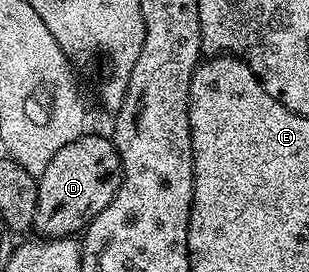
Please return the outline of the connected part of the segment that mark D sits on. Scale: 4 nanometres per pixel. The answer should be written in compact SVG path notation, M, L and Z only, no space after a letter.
M90 131L83 132L72 143L64 143L56 155L52 155L52 163L44 167L42 174L36 178L38 183L38 210L34 216L33 228L39 229L43 238L51 237L74 237L81 234L108 203L116 195L119 183L122 182L122 164L118 158L118 150L114 148L114 142L109 136L97 137Z

